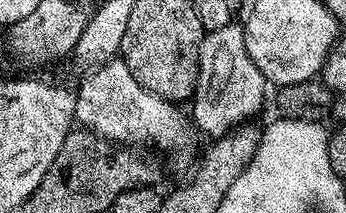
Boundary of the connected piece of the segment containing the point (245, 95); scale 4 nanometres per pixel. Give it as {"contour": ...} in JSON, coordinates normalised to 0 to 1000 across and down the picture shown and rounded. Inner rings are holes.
{"contour":[[[671,103],[639,122],[627,141],[598,150],[587,192],[575,202],[575,380],[564,394],[564,446],[558,484],[546,507],[546,545],[561,596],[598,629],[604,648],[650,638],[659,620],[688,601],[694,582],[734,568],[737,540],[760,507],[760,484],[775,484],[777,399],[769,366],[743,329],[743,291],[720,272],[720,235],[708,235],[708,160],[702,117],[691,103]]]}

